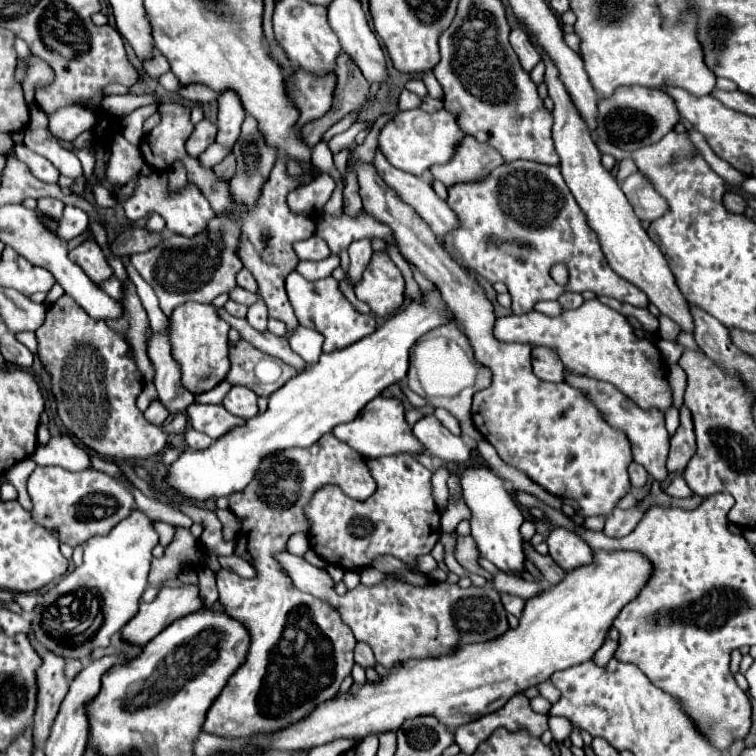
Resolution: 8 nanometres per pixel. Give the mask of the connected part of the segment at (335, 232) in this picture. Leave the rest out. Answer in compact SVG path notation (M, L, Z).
M364 209L356 217L350 217L346 213L342 213L340 217L320 215L316 225L316 235L320 235L328 243L334 255L338 255L342 249L348 249L352 241L364 237L378 237L390 245L396 245L392 229L388 229L388 225L384 225L376 217L372 219Z

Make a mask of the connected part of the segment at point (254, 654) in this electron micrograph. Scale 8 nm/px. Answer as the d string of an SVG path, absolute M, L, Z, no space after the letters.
M332 433L320 437L320 441L308 449L286 449L284 453L266 457L248 489L232 493L230 497L230 511L242 521L236 555L250 561L258 571L258 577L220 579L218 593L224 611L248 627L252 641L244 665L228 679L224 691L208 709L206 721L202 725L202 731L206 733L218 737L244 737L244 739L272 735L296 721L302 721L320 703L332 699L338 693L344 677L352 673L354 667L352 651L356 645L352 629L348 629L348 625L340 621L340 615L328 603L320 603L320 599L298 591L292 585L292 579L274 561L274 553L284 551L286 541L292 533L298 531L304 533L308 529L308 521L304 517L302 507L306 505L306 501L310 501L312 493L324 485L338 485L352 499L368 499L376 491L376 481L368 473L362 455L344 445L342 441L338 441Z

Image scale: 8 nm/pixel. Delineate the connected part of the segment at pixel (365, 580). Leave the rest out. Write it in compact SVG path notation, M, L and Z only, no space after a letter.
M371 567L364 568L360 571L360 583L372 586L382 582L387 577L386 573L380 572Z

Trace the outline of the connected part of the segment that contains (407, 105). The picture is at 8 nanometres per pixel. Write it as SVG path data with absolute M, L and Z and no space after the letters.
M402 91L402 95L400 95L400 109L404 111L404 109L418 109L420 107L420 103L422 103L422 99L418 97L418 95L414 95L414 93L410 93L410 91Z

